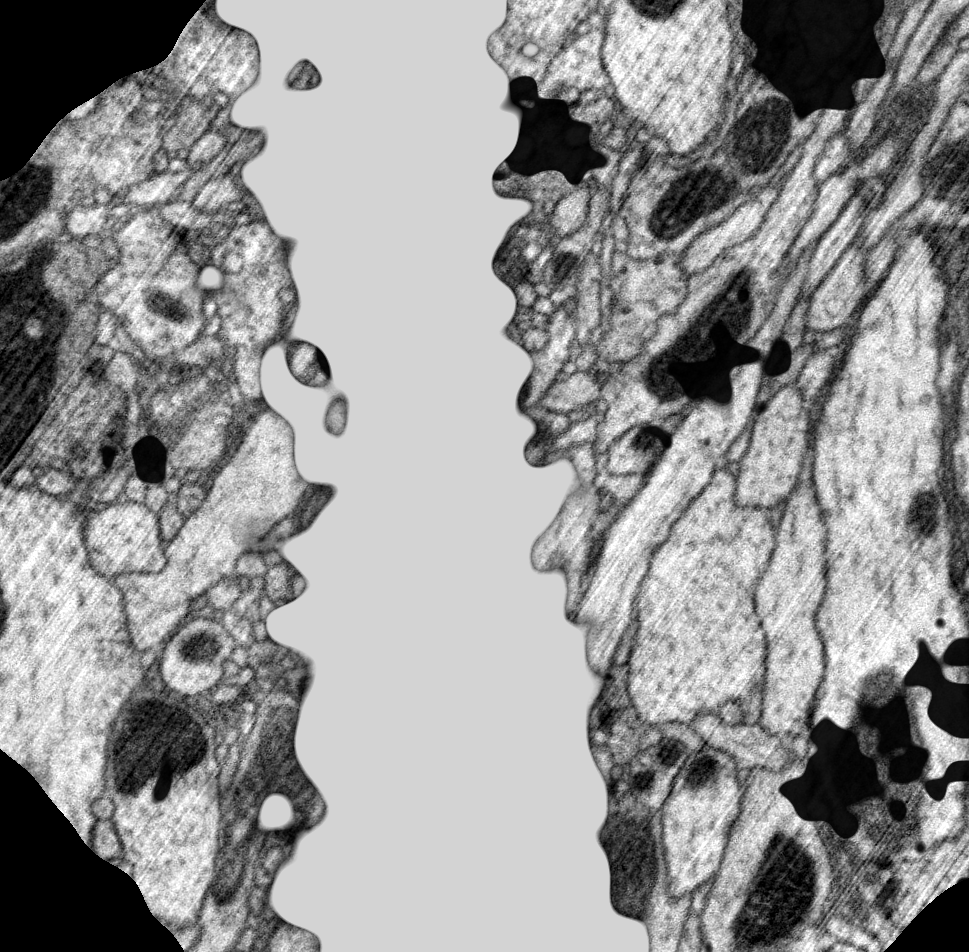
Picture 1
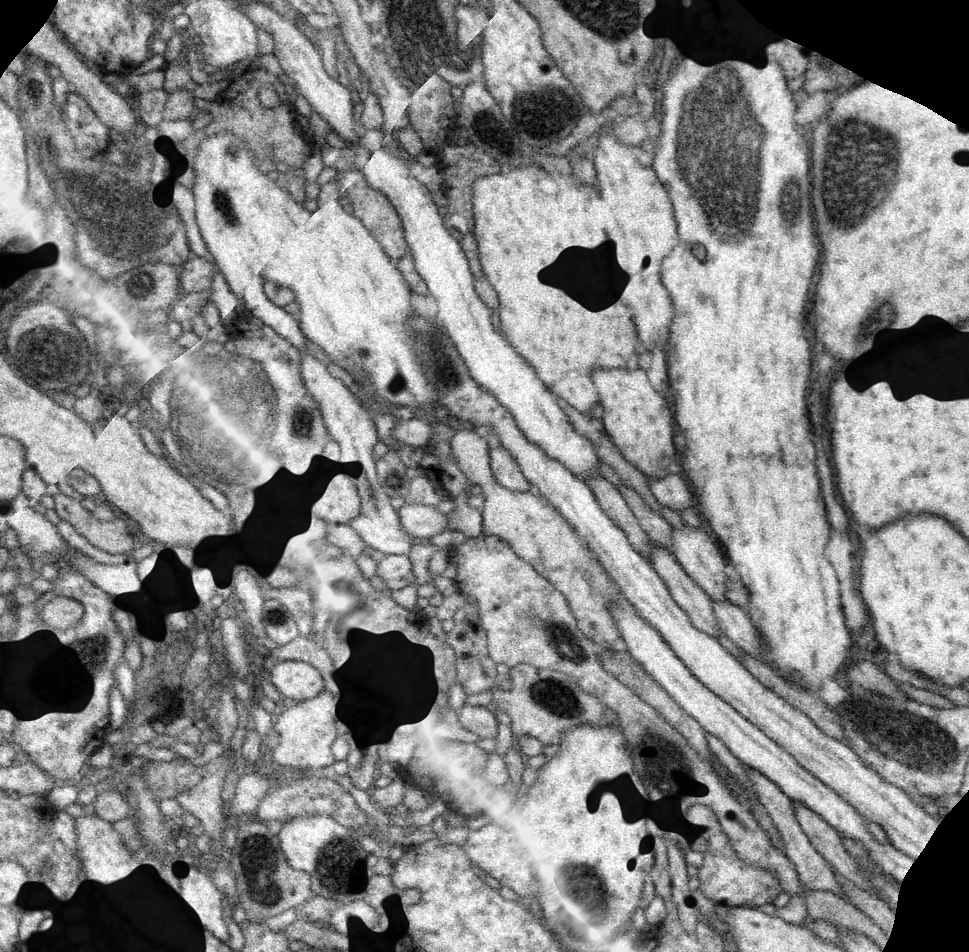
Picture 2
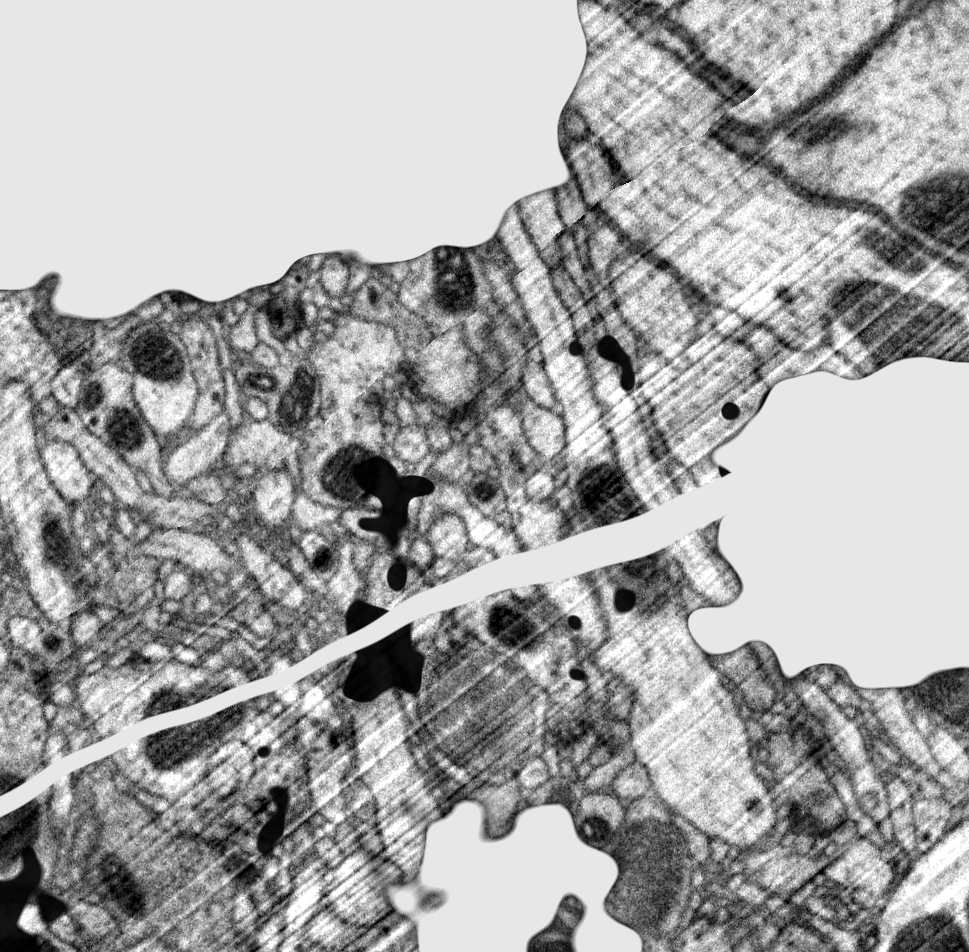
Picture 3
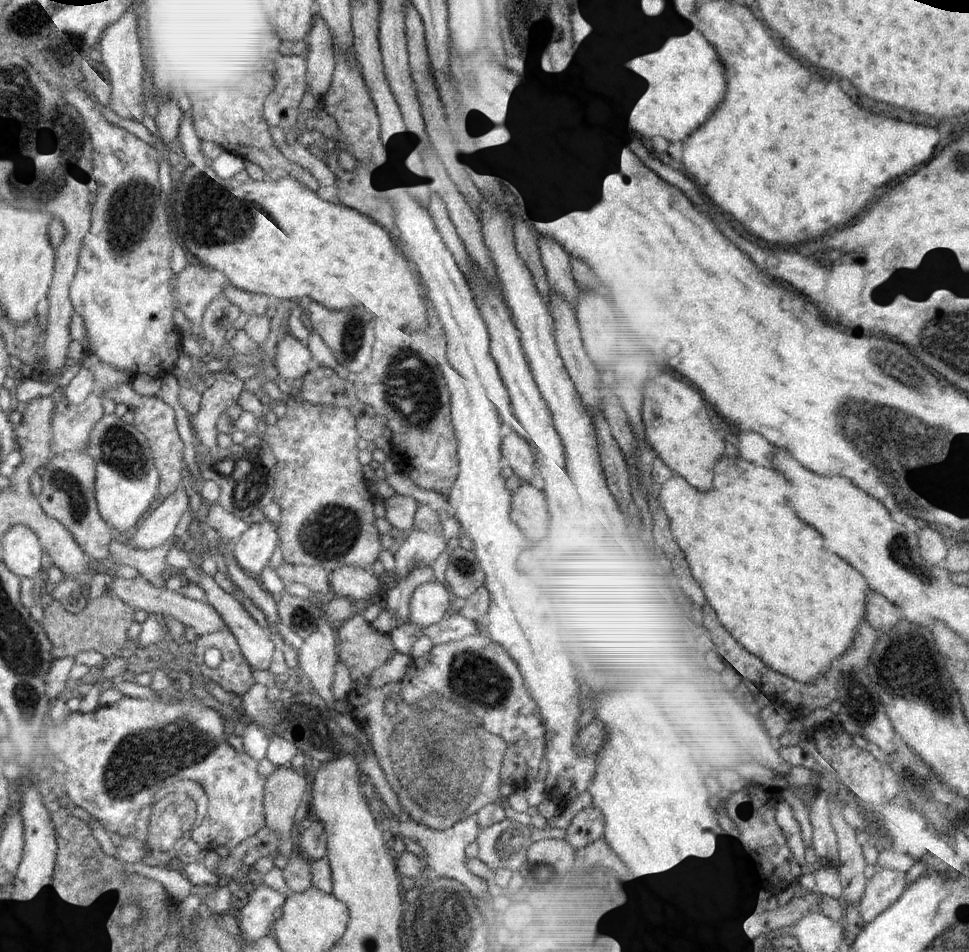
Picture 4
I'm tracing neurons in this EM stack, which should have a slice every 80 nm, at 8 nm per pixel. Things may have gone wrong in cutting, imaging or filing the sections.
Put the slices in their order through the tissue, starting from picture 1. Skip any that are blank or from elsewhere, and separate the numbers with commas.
1, 2, 3, 4

